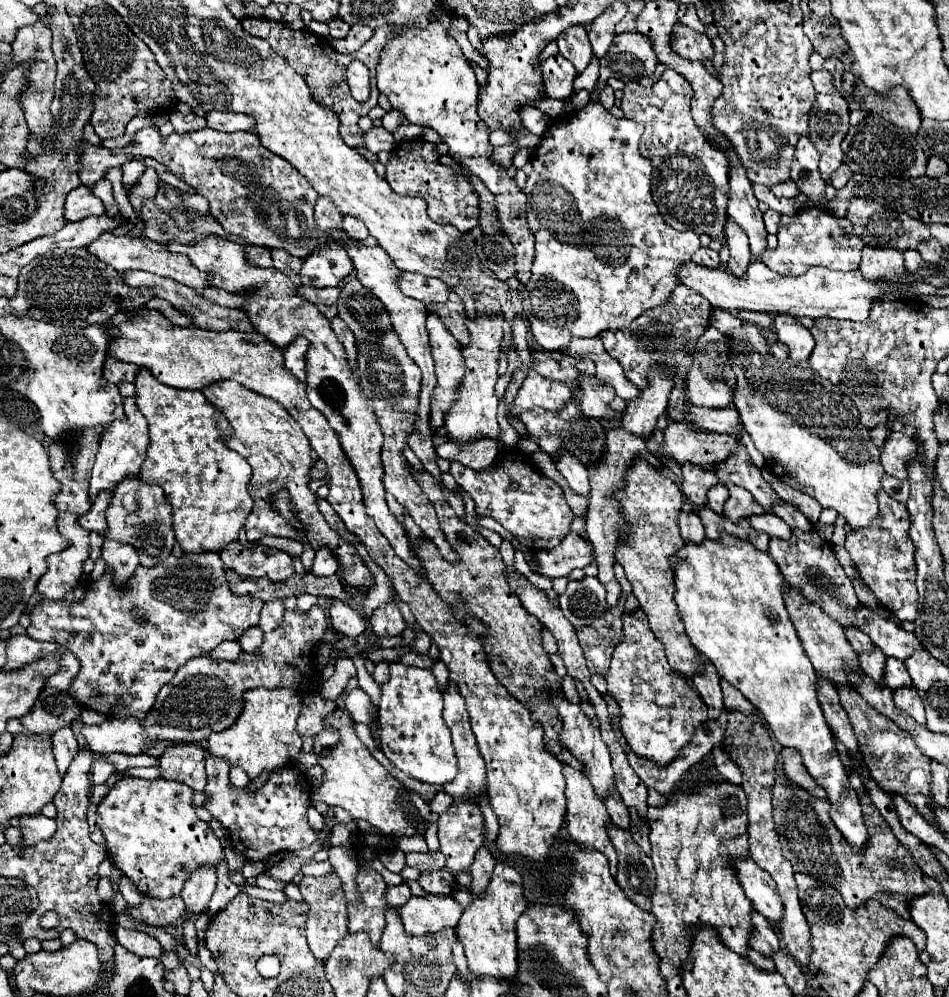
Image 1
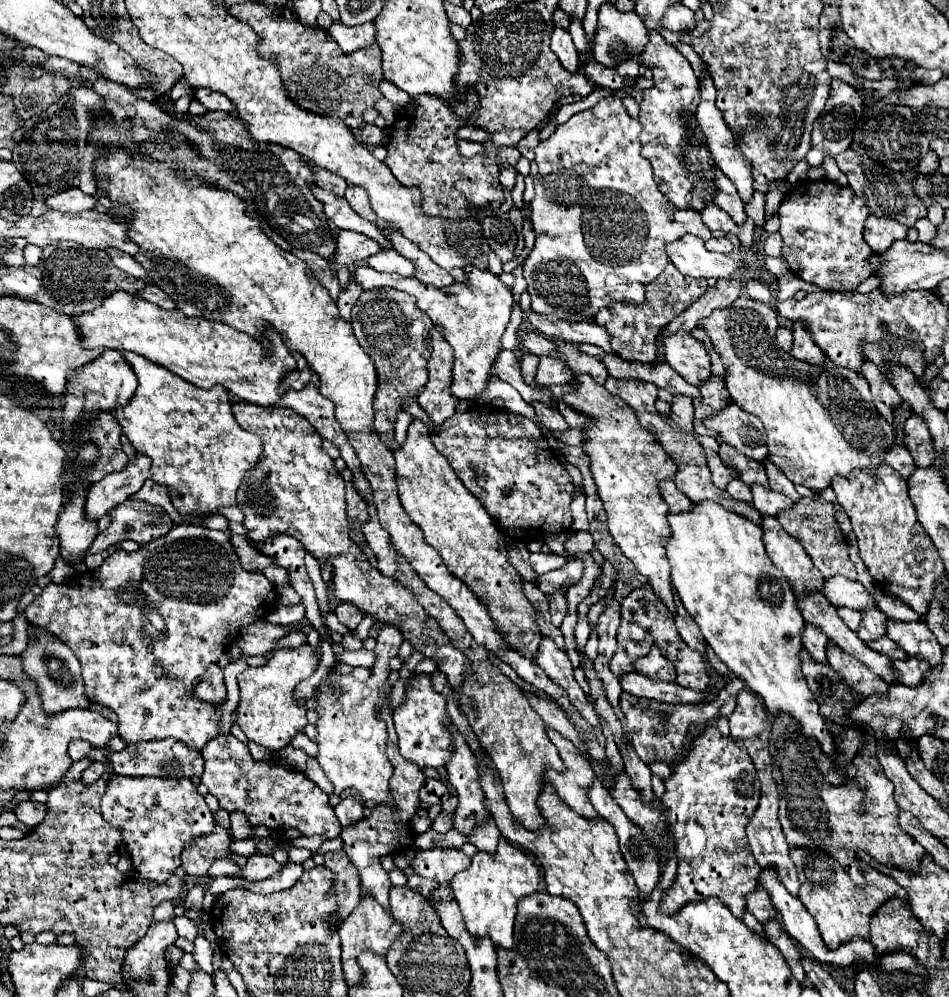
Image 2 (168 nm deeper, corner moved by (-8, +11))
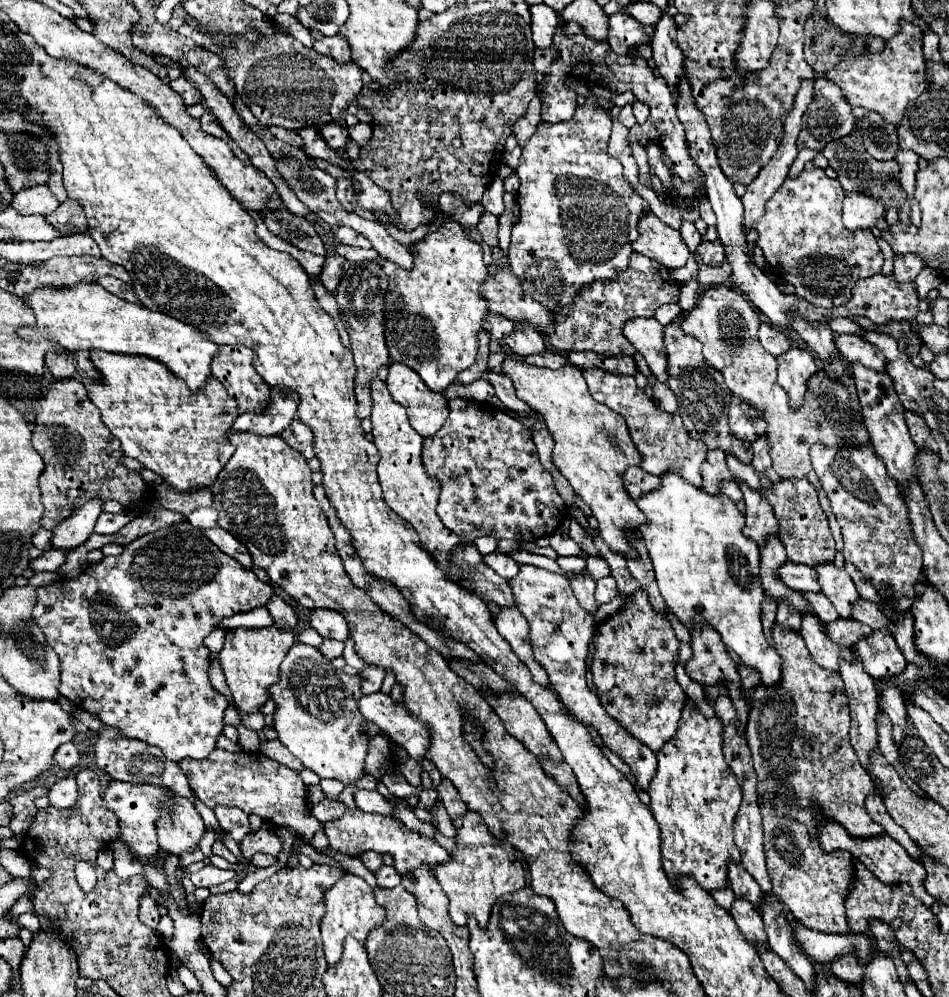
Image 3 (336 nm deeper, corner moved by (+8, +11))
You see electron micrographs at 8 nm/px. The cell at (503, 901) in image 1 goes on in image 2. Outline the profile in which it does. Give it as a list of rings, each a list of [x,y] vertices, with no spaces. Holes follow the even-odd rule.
[[[500,838],[496,854],[478,852],[472,858],[472,866],[464,872],[458,872],[450,884],[454,890],[454,898],[464,914],[468,932],[480,938],[488,936],[494,946],[512,950],[518,900],[534,894],[538,888],[538,880],[538,866],[534,866],[532,858],[524,850],[512,846],[506,838]]]

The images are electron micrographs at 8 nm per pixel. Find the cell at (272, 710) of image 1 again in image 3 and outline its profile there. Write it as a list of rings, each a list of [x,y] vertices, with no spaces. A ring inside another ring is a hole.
[[[270,624],[266,628],[234,628],[226,632],[224,648],[220,650],[220,664],[232,692],[232,698],[240,714],[260,712],[260,706],[268,700],[268,688],[276,684],[280,662],[294,644],[292,628],[278,628]]]

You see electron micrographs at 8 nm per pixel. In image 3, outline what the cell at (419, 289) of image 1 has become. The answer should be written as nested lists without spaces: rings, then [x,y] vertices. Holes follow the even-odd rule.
[[[334,242],[334,250],[336,254],[344,256],[350,262],[370,262],[370,260],[380,260],[380,256],[370,248],[370,250],[362,250],[362,248],[354,248],[354,246],[346,246],[340,242]]]

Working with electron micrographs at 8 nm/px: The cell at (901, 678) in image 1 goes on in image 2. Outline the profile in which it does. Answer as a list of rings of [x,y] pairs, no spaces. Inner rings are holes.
[[[884,636],[884,638],[876,640],[874,644],[870,644],[870,648],[872,648],[872,650],[876,650],[876,652],[882,652],[882,654],[884,654],[884,656],[888,656],[890,660],[904,660],[904,658],[906,658],[904,650],[902,650],[894,640],[890,640],[888,636]]]

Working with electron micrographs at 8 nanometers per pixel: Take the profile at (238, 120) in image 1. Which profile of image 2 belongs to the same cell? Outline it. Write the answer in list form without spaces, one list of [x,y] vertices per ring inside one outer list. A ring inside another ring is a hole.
[[[198,88],[198,90],[196,90],[196,98],[198,98],[208,110],[222,110],[222,112],[230,112],[230,114],[236,112],[236,108],[232,106],[232,102],[226,100],[226,96],[220,94],[220,92],[212,92],[212,90],[206,90],[206,88]]]

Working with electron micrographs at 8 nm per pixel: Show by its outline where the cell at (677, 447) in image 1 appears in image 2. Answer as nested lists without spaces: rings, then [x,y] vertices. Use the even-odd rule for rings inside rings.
[[[734,402],[718,414],[706,416],[704,426],[714,430],[728,446],[742,452],[748,458],[762,460],[768,456],[766,432],[762,422],[756,416],[738,408]]]

